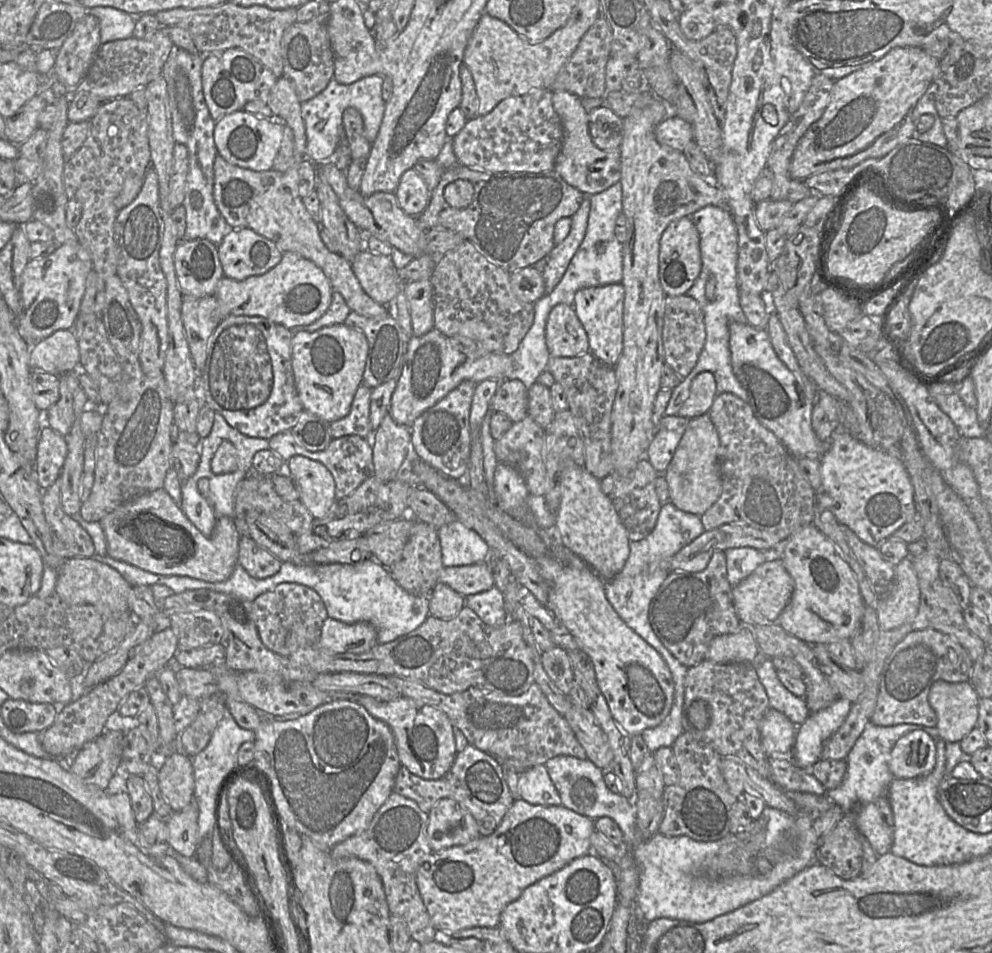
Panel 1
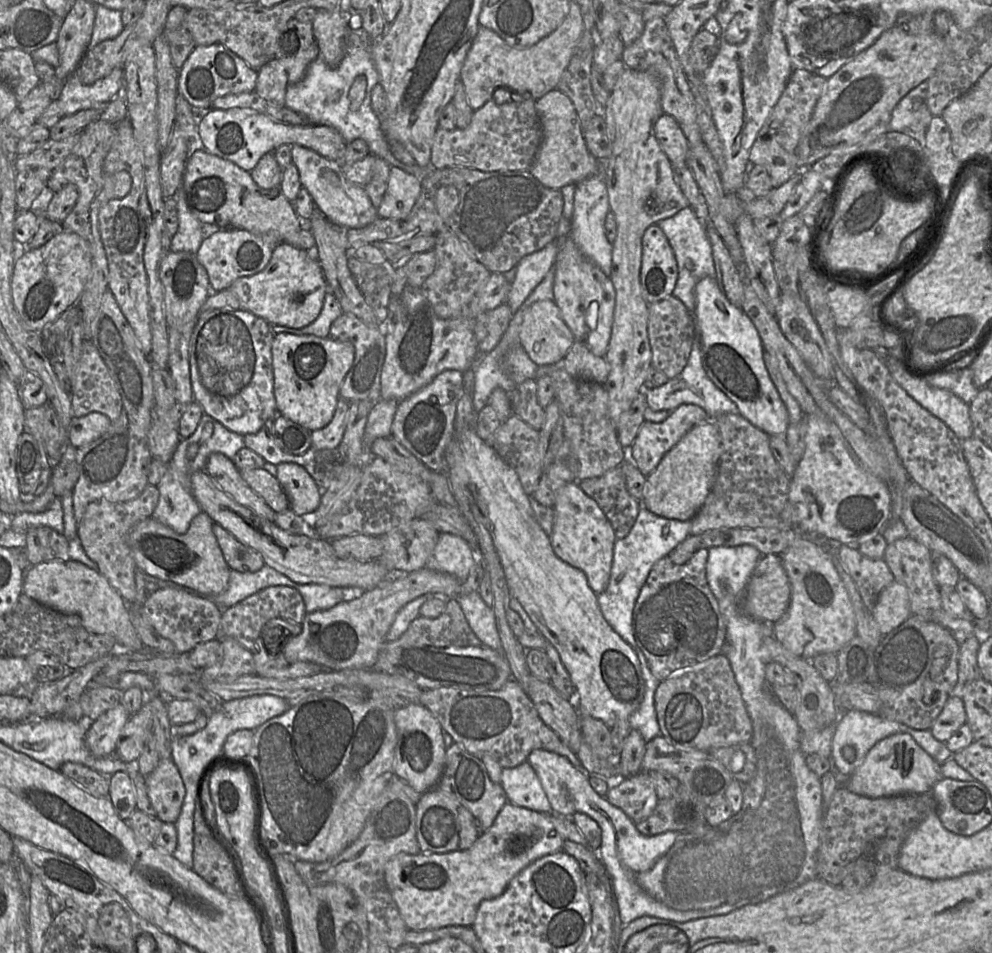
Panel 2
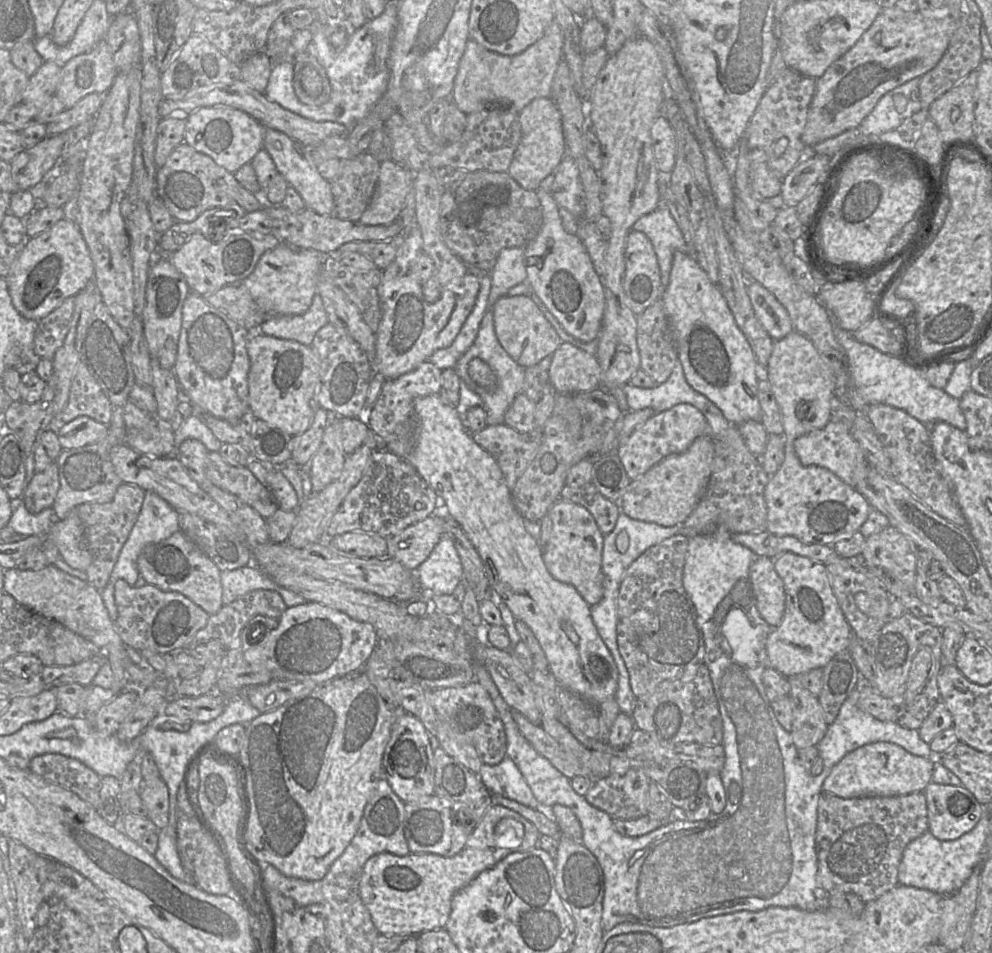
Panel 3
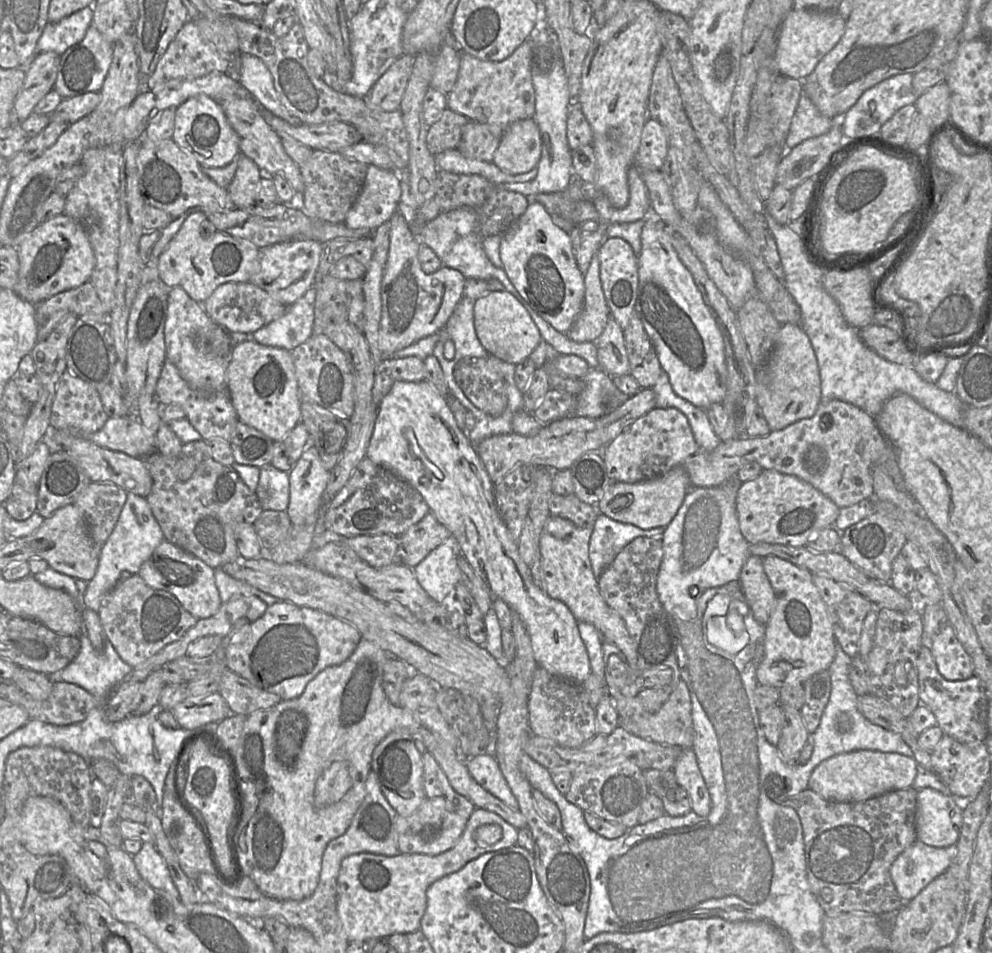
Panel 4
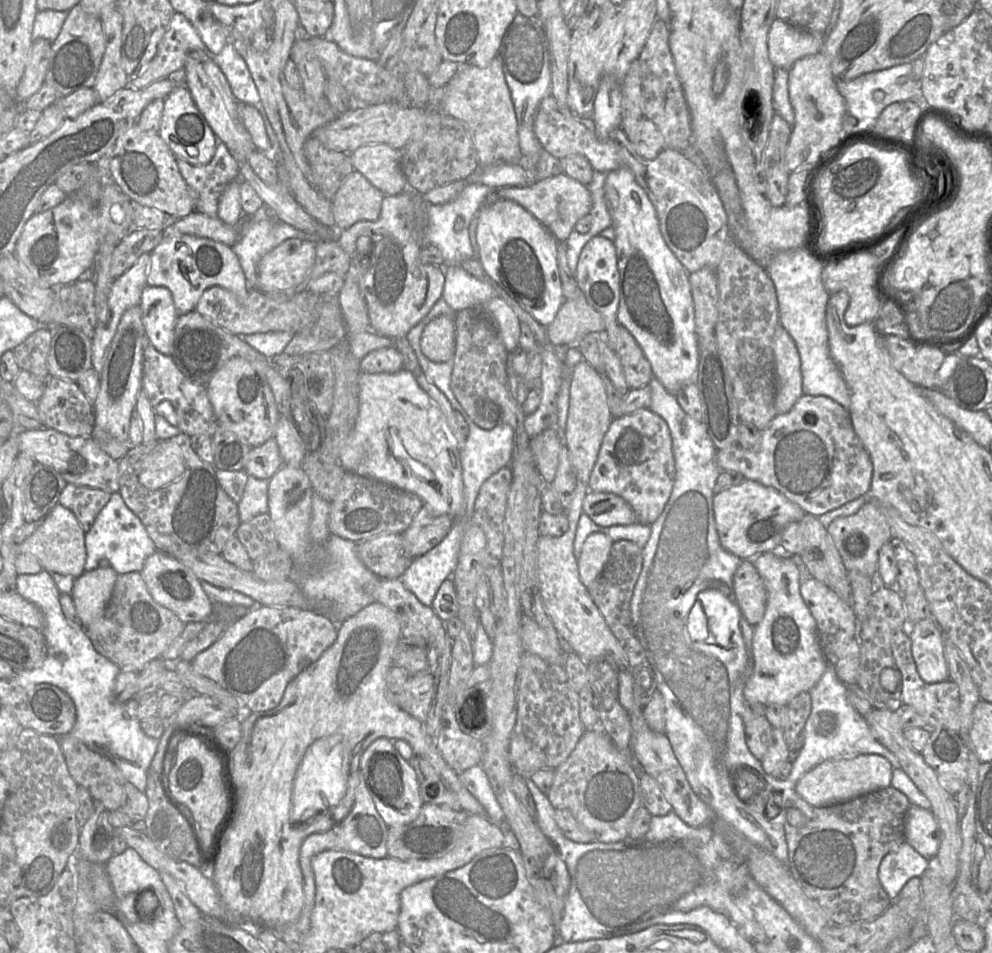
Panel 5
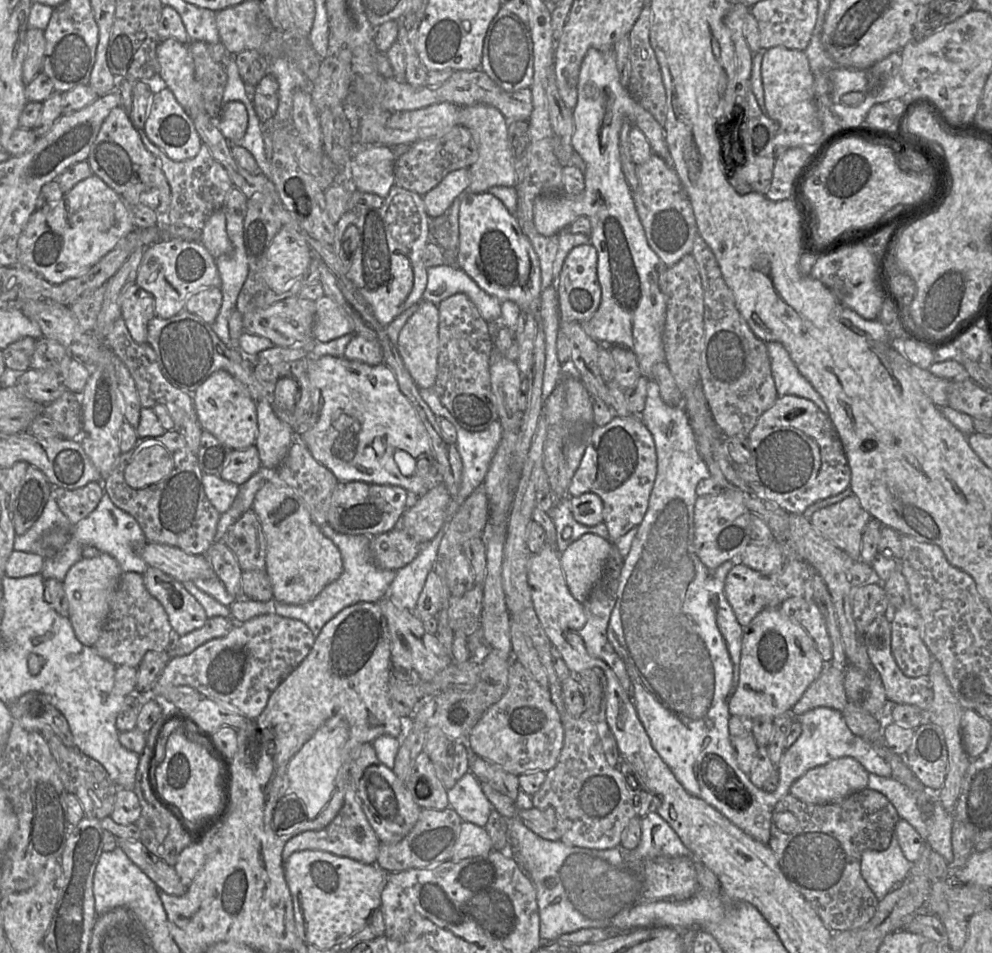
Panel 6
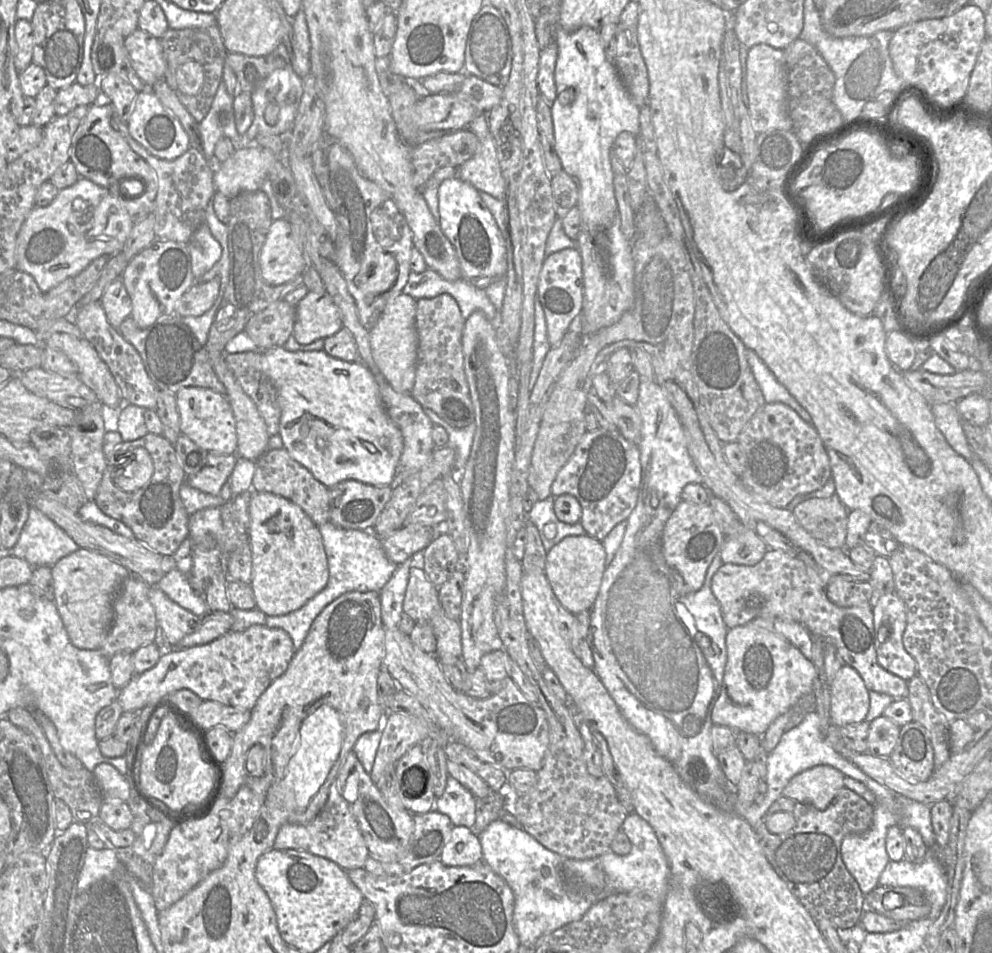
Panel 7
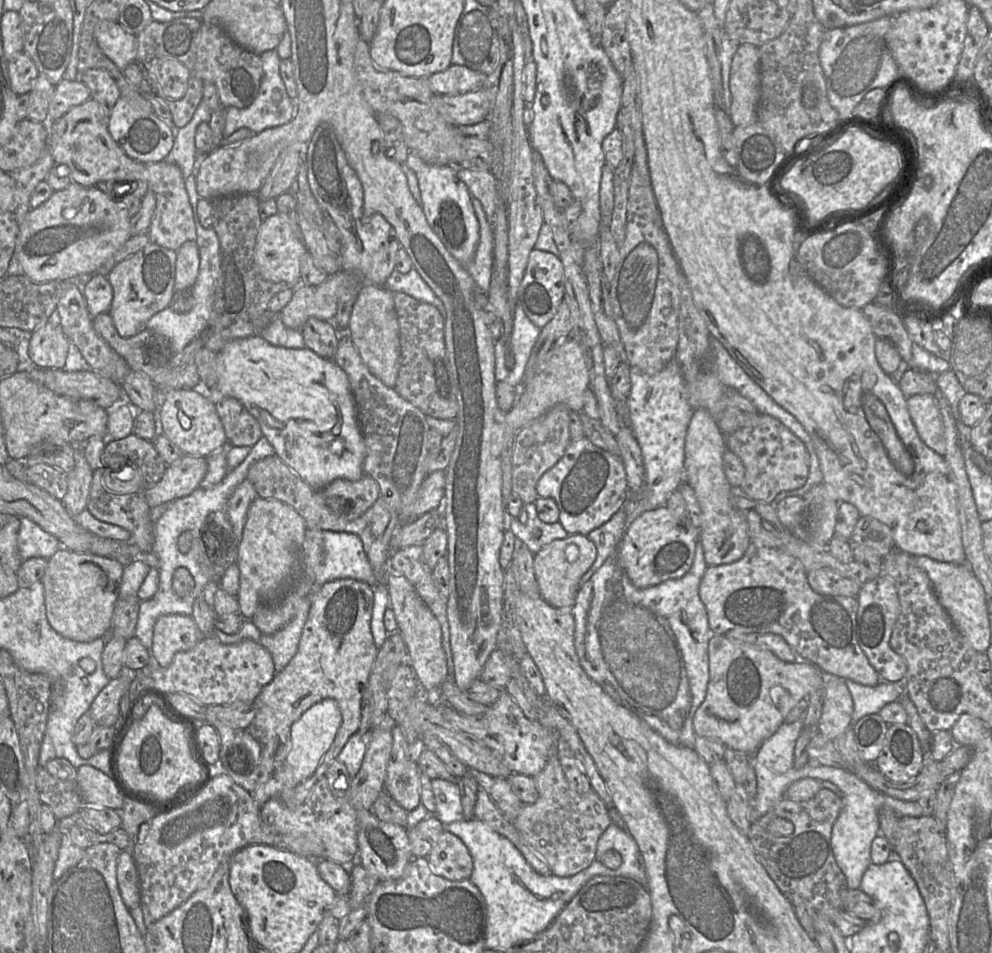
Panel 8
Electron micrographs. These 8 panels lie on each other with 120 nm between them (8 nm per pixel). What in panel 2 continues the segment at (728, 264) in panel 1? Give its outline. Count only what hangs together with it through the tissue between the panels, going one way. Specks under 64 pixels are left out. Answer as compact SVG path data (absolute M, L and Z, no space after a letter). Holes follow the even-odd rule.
M688 206L656 224L666 235L678 266L678 279L672 296L680 299L690 310L695 308L696 284L705 277L715 278L716 273L712 246L706 231L707 222L699 219L695 211ZM698 338L693 345L690 358L683 371L668 380L664 385L654 389L644 389L648 409L654 412L674 410L682 404L694 404L703 409L710 420L715 420L723 414L737 414L737 405L721 391L707 376L703 365Z

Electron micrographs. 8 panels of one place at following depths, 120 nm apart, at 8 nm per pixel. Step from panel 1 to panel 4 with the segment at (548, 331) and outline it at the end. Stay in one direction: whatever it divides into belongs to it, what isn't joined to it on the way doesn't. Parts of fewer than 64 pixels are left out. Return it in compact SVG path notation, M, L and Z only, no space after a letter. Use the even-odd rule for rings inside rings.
M491 291L479 298L474 306L474 327L486 350L499 359L517 365L528 359L543 340L525 307L509 292Z

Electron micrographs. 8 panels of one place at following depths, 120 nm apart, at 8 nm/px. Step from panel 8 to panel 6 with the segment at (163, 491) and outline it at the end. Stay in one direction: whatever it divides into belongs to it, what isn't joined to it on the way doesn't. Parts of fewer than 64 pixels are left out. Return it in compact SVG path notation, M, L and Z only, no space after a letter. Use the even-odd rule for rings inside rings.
M252 445L248 448L234 449L229 464L219 476L225 481L241 485L261 467L258 449Z

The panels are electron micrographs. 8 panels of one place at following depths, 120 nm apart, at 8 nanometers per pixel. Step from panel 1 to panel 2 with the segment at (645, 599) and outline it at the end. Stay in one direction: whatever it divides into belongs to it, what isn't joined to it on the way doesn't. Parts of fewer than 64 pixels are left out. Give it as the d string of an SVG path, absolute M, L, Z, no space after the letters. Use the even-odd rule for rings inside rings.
M642 507L629 534L614 544L610 579L606 589L597 595L601 613L611 628L628 644L633 643L627 627L633 610L654 564L669 554L690 535L690 520L680 521L658 516Z

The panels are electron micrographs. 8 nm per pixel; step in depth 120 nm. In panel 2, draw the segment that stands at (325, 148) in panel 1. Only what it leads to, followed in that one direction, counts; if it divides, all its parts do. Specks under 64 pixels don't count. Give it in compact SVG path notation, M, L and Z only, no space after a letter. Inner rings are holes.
M360 28L352 30L347 37L347 51L336 68L329 67L321 57L308 67L303 79L296 84L289 84L286 90L284 106L305 117L308 124L329 126L337 130L346 143L355 139L366 142L370 154L384 159L390 166L401 168L421 179L425 172L416 165L405 165L397 161L390 153L387 139L381 129L380 121L371 106L373 88L379 84L379 73L372 60L370 48L377 39L371 39ZM359 76L364 76L366 87L359 108L350 110L350 90Z

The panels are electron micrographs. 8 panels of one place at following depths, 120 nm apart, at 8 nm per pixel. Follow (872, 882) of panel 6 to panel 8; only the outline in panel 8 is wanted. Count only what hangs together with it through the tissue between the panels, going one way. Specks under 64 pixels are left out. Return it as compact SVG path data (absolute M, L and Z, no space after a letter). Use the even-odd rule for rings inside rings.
M829 766L806 768L808 770L801 771L802 778L814 778L822 783L830 782L839 789L843 806L832 829L831 846L836 863L846 877L848 890L859 889L865 871L872 864L872 842L880 834L880 809L887 807L900 815L910 817L923 816L922 809L917 802L898 800L874 789L846 769Z

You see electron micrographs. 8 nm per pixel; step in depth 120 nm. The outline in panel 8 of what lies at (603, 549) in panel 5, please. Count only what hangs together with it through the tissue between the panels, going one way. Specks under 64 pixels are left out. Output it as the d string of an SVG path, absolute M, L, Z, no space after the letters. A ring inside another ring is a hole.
M573 534L544 546L534 559L535 578L540 595L558 609L571 609L580 588L582 576L597 557L595 544L584 534Z

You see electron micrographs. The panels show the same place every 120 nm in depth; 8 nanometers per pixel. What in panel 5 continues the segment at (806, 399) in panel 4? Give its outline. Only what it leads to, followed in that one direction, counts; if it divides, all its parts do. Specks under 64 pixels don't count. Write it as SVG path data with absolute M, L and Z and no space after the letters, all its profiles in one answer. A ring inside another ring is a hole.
M778 325L774 338L773 350L776 375L779 387L776 390L776 415L789 412L803 393L803 376L801 357L797 346L782 326Z

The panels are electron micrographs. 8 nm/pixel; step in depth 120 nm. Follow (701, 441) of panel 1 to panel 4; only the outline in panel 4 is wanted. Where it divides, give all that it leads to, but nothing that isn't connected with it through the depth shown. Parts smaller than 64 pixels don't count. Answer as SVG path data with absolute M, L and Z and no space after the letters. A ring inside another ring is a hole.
M683 466L665 474L636 483L614 482L596 503L599 512L612 520L632 524L642 529L665 528L675 517L691 489L689 475Z

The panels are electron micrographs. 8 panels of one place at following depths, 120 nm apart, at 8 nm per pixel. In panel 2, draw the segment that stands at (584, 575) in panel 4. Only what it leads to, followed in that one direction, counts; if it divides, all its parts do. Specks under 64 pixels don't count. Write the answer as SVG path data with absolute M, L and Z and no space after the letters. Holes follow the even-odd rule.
M577 481L566 484L558 491L553 509L550 541L554 553L562 561L583 571L590 588L599 595L606 589L610 579L614 544L617 540L611 523Z

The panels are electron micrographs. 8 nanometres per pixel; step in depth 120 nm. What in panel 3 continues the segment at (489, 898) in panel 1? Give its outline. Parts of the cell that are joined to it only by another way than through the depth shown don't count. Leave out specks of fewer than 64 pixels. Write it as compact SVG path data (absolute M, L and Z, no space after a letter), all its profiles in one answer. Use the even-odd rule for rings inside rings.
M500 805L487 809L464 848L454 856L409 854L399 857L380 853L364 865L360 896L380 935L418 936L443 929L449 919L453 896L481 872L494 867L507 855L537 848L541 834L518 813Z

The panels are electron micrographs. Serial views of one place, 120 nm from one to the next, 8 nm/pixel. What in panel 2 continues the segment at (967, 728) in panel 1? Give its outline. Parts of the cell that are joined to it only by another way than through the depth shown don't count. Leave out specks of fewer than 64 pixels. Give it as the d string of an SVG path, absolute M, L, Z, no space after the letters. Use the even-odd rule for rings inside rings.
M953 694L934 720L930 731L936 740L945 743L961 726L966 724L966 719L963 700Z

